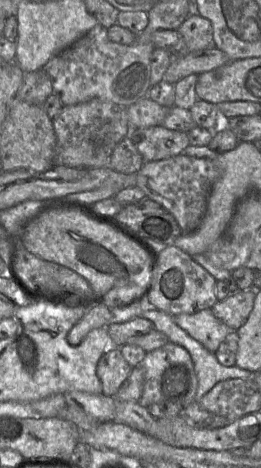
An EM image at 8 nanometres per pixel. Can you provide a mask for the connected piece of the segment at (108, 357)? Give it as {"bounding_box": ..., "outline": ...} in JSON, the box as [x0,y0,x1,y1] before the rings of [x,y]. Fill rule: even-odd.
{"bounding_box":[97,346,132,397],"outline":[[[110,346],[97,364],[97,376],[106,396],[115,397],[128,378],[132,367],[124,359],[120,347]]]}

